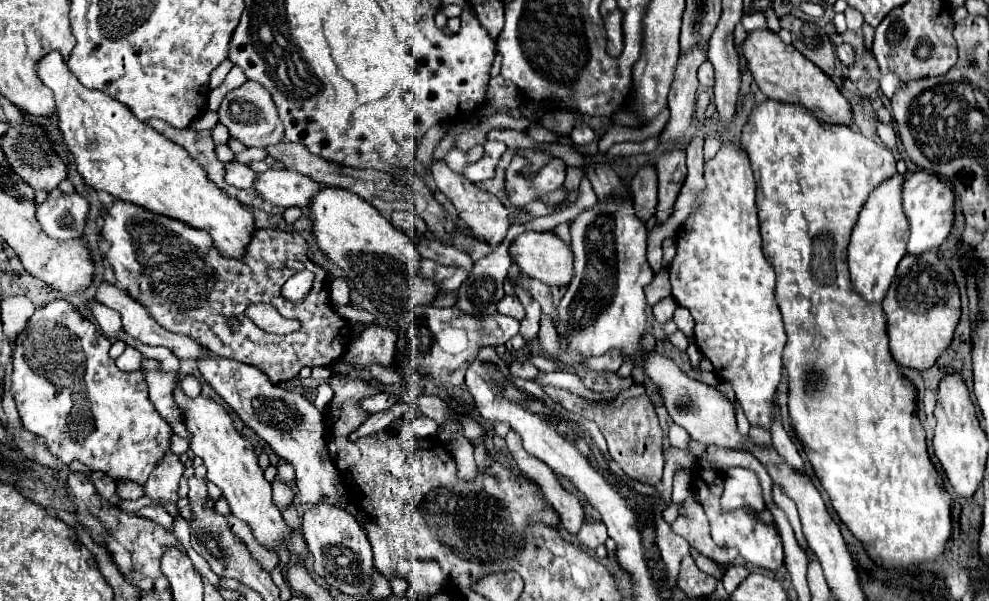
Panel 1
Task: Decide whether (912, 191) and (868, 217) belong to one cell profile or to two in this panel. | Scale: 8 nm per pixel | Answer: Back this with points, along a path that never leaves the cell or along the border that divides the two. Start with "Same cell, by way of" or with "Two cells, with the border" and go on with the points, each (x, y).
Two cells, with the border (908, 253), (907, 244), (910, 237), (910, 222), (903, 210), (902, 187), (903, 182), (909, 177), (909, 173)

